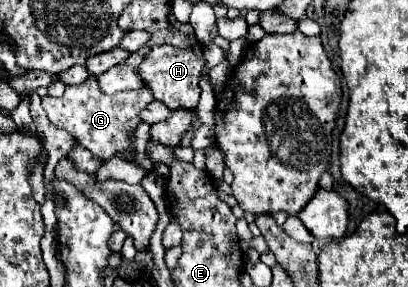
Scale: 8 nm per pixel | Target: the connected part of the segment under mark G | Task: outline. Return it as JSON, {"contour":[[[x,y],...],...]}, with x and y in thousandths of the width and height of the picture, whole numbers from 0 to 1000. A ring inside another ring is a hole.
{"contour":[[[218,265],[203,293],[164,300],[159,328],[150,341],[110,334],[105,376],[115,390],[115,411],[140,446],[159,446],[199,509],[208,509],[218,530],[233,530],[233,544],[277,551],[282,537],[321,537],[326,530],[326,488],[321,467],[346,432],[341,390],[355,383],[360,362],[370,362],[380,341],[365,328],[365,314],[306,314],[287,321],[282,334],[267,334],[238,307],[238,272]]]}

